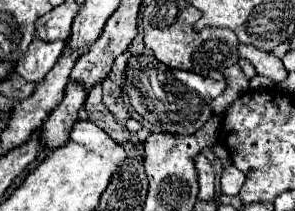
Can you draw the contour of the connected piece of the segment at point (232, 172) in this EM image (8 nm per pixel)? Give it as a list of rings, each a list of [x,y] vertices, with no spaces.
[[[230,163],[230,165],[226,165],[226,167],[222,169],[222,179],[220,179],[220,183],[222,183],[222,193],[224,193],[224,195],[238,195],[238,193],[240,193],[240,187],[242,187],[242,183],[244,183],[244,175],[242,175],[242,171],[238,171],[238,169]]]

